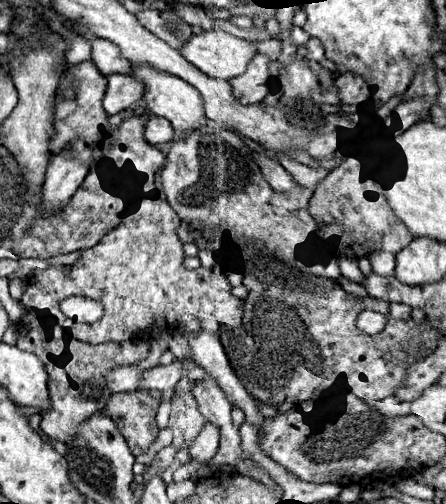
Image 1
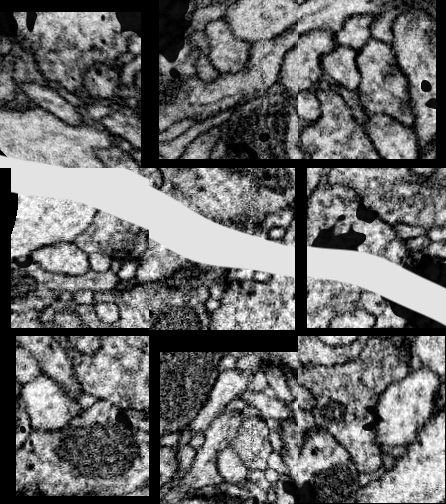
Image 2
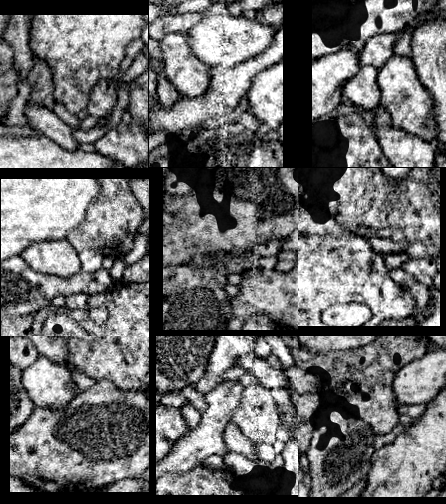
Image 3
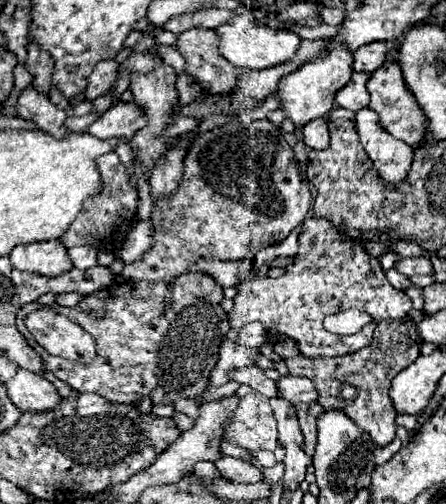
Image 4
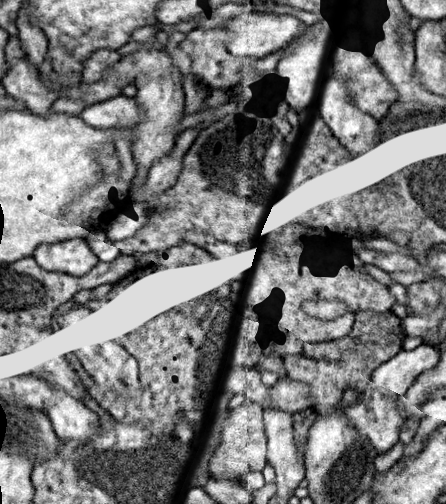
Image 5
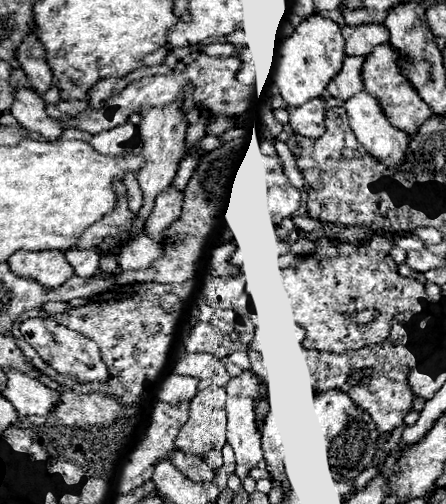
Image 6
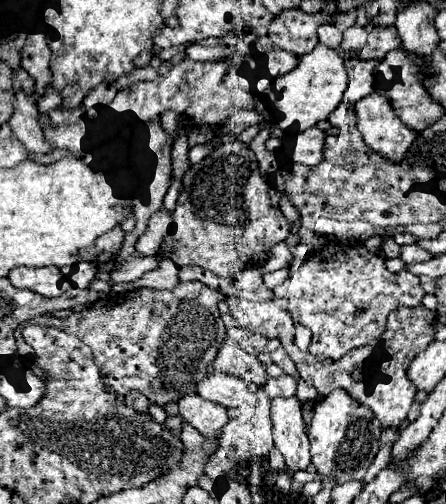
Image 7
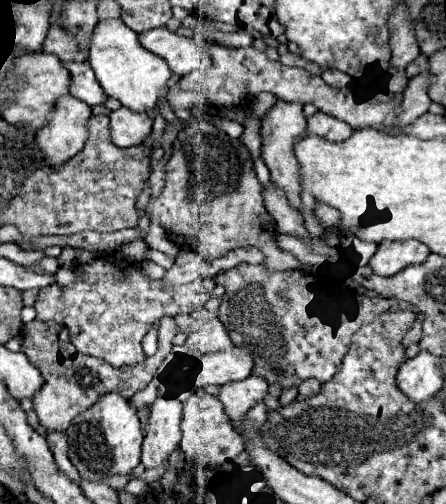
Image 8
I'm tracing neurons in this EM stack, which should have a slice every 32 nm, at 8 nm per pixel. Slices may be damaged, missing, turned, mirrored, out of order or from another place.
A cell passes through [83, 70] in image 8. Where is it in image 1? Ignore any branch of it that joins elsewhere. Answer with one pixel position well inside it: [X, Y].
[125, 90]

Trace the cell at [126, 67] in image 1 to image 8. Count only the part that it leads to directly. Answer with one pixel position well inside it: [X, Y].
[58, 43]

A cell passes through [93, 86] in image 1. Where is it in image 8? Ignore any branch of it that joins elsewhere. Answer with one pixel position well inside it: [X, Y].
[35, 81]

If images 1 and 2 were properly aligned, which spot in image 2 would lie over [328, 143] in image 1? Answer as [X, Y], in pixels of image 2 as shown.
[134, 135]

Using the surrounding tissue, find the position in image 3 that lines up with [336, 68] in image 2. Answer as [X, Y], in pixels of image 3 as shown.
[355, 92]

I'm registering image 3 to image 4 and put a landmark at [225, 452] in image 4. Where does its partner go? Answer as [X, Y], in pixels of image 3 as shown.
[230, 445]

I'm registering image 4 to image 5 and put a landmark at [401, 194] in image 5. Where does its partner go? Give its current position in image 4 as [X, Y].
[415, 194]

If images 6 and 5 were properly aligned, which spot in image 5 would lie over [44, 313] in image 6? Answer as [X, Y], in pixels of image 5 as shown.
[79, 303]

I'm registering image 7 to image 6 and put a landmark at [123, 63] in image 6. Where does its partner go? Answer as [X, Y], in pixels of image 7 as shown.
[113, 65]

